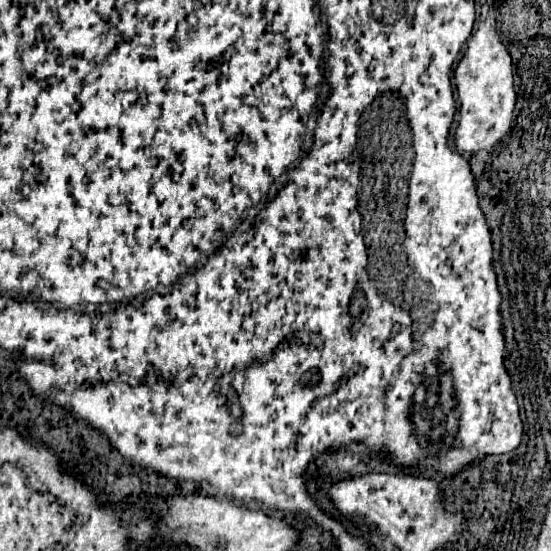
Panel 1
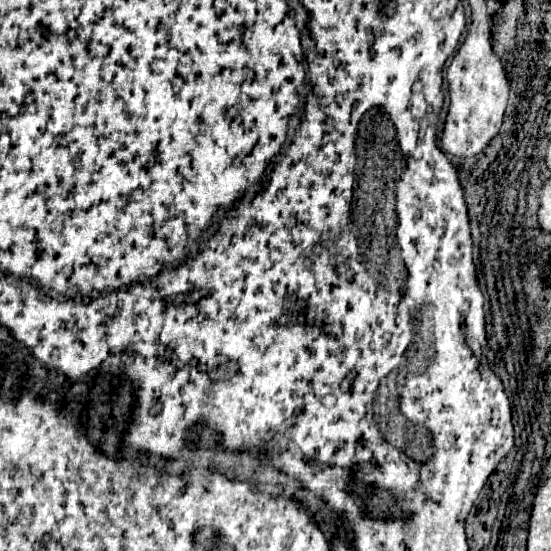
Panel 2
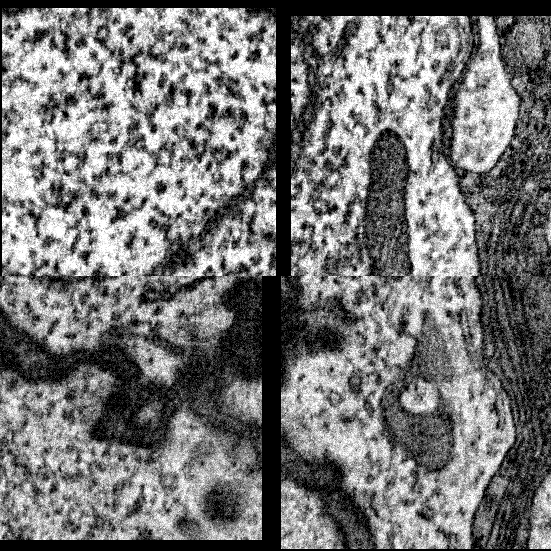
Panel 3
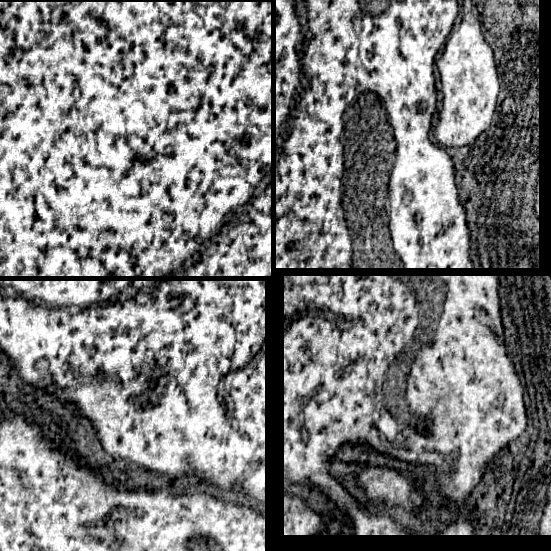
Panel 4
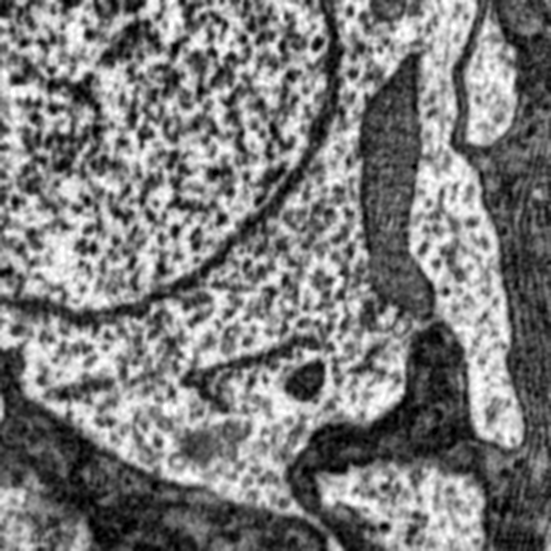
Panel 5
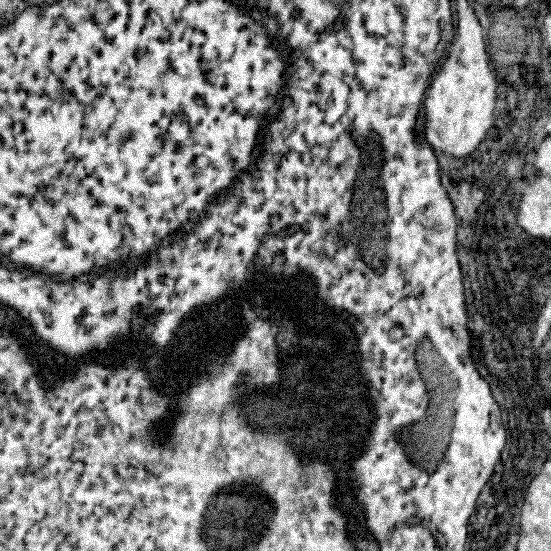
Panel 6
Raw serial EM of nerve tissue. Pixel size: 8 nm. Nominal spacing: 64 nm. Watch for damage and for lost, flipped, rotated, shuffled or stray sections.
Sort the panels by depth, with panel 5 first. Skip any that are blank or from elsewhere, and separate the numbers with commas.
5, 1, 4, 2, 3, 6

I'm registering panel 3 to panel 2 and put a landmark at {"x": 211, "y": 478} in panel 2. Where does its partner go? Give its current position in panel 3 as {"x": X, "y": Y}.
{"x": 197, "y": 466}

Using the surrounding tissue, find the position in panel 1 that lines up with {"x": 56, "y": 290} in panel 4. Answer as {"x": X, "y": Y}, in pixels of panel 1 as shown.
{"x": 67, "y": 285}

